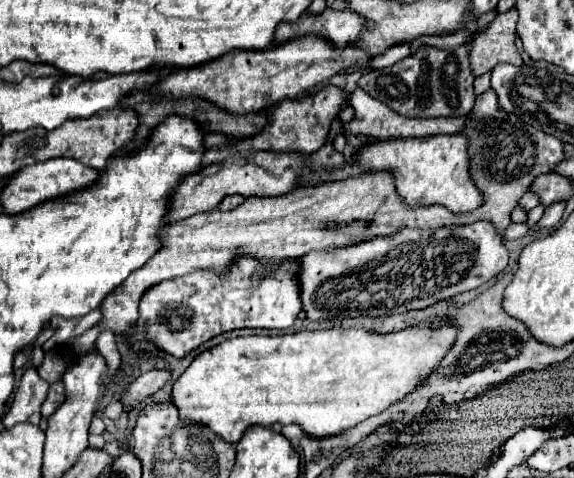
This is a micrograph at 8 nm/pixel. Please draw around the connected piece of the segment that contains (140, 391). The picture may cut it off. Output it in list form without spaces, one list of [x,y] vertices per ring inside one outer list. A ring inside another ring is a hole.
[[[153,368],[149,372],[143,372],[137,380],[133,380],[127,386],[127,390],[125,390],[123,398],[121,398],[121,402],[125,404],[125,410],[127,412],[133,410],[143,398],[147,398],[147,396],[155,394],[157,390],[161,390],[169,380],[171,380],[171,372],[169,370]]]

